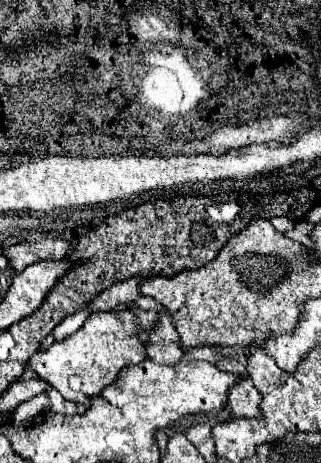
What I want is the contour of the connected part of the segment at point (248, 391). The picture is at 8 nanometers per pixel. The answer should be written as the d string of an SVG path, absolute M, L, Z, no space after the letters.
M242 378L232 390L230 390L230 408L234 418L260 418L262 396L250 382L250 378Z

